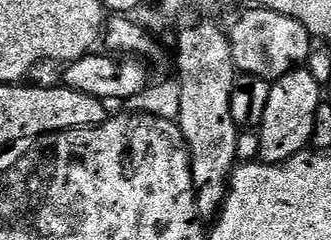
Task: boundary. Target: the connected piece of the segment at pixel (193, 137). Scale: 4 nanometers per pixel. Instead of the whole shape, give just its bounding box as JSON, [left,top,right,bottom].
[175,21,241,218]

